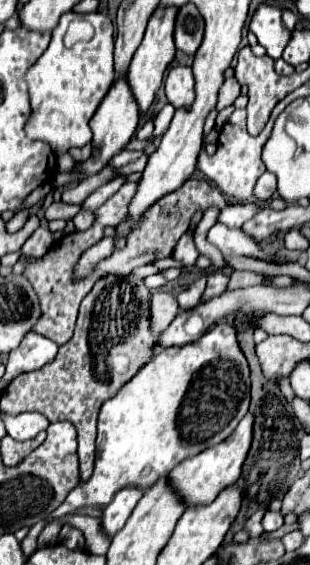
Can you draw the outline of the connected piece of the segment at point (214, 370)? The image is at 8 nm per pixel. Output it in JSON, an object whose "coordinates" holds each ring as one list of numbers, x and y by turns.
{"coordinates":[[226,321,216,323,198,341,164,349,160,355,152,357,138,373,132,377,124,389,116,393,114,399,102,403,98,415,98,439,96,439,96,465,90,479,78,483,66,497,66,501,46,517,46,521,74,513,80,507,90,507,96,511,106,509,114,495,124,487,138,487,142,491,150,489,162,475,168,475,180,461,202,453,206,447,214,447,224,441,238,425,238,421,248,413,250,403,250,371,244,353,238,347,236,331]]}

